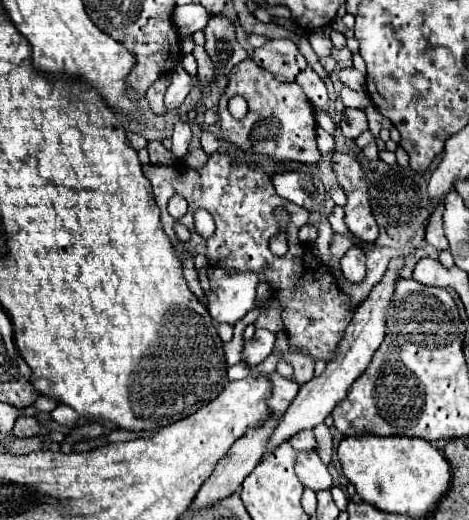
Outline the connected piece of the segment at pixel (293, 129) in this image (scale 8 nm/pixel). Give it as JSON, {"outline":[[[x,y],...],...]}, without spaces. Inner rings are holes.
{"outline":[[[246,59],[236,65],[236,69],[232,69],[230,83],[218,105],[218,117],[222,137],[242,149],[252,149],[254,153],[268,155],[280,161],[302,161],[308,165],[320,161],[312,103],[296,83],[276,81],[274,75],[260,69],[252,59]],[[236,95],[244,97],[248,103],[248,115],[244,119],[234,119],[228,111],[228,101]]]}

